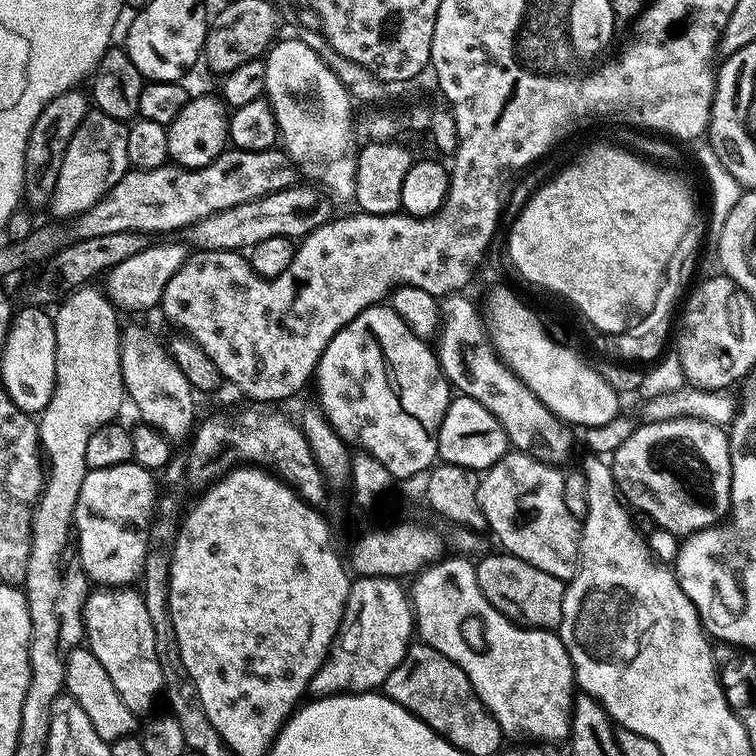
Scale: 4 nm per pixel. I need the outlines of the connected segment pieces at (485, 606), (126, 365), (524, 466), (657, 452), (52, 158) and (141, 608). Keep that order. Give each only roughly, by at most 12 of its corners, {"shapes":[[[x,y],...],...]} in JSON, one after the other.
{"shapes":[[[475,563],[411,581],[419,639],[470,678],[512,742],[572,735],[555,631],[490,606]],[[148,328],[120,334],[124,391],[170,442],[197,427],[190,382]],[[510,450],[480,476],[487,531],[570,582],[582,524],[559,467]],[[641,423],[610,454],[637,513],[679,538],[732,507],[727,431]],[[80,90],[43,108],[23,159],[26,204],[51,203],[69,140],[89,110]],[[132,586],[89,591],[86,646],[122,702],[151,713],[165,682]]]}

